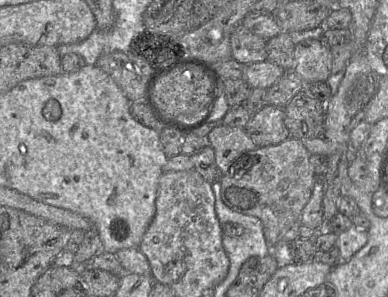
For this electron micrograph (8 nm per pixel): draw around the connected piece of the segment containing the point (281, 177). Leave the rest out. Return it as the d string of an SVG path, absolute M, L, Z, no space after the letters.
M289 137L277 145L258 147L243 155L218 181L226 206L238 213L260 219L270 246L282 239L287 239L290 243L298 237L297 228L302 225L301 213L312 195L316 176L310 155L301 140Z

